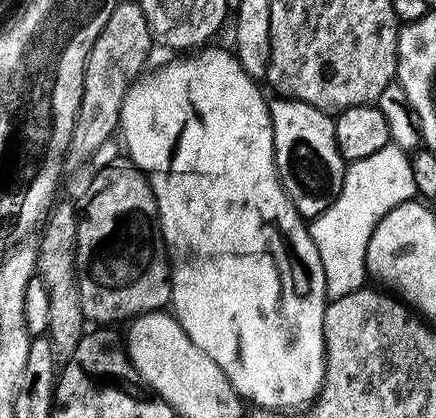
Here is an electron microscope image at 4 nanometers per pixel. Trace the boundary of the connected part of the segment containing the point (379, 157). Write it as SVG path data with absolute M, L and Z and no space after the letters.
M391 144L384 148L384 152L368 156L368 160L353 163L346 171L340 197L328 212L324 212L324 216L313 219L310 235L320 252L320 260L324 260L326 292L331 299L343 298L367 285L366 257L375 228L388 212L405 202L415 201L418 189L410 159L411 155Z

